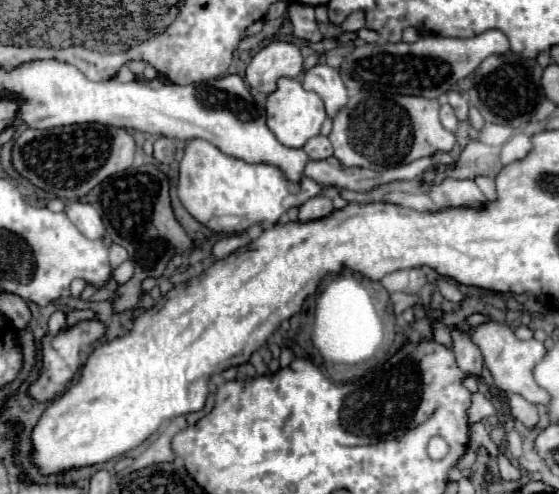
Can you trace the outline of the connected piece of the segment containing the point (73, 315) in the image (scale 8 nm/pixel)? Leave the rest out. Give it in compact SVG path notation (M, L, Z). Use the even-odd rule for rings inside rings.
M84 309L84 311L68 311L68 327L74 327L80 321L88 321L92 317L94 317L94 313L88 311L88 309Z

